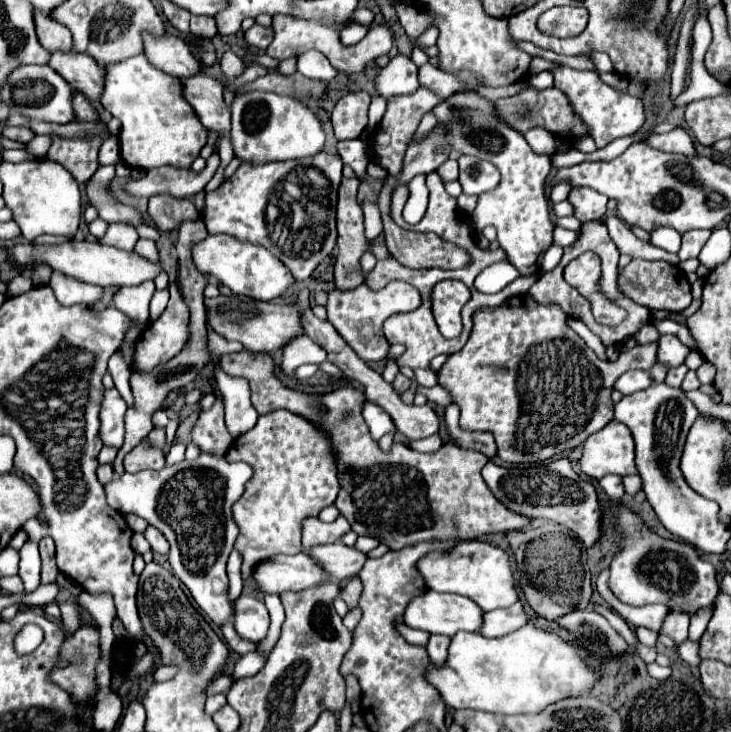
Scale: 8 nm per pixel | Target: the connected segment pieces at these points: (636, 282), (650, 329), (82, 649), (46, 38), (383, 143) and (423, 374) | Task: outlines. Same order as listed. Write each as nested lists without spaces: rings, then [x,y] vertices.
[[[631,260],[627,268],[619,272],[619,288],[621,292],[635,300],[637,304],[649,310],[673,310],[681,312],[691,304],[691,286],[687,282],[685,272],[669,262],[649,262],[649,260]]]
[[[645,325],[635,334],[634,338],[638,344],[647,344],[658,341],[660,334],[654,325]]]
[[[85,626],[85,628],[79,628],[73,636],[69,636],[63,644],[61,658],[69,660],[71,670],[69,670],[69,666],[67,668],[55,668],[51,672],[51,680],[55,684],[59,684],[63,690],[67,690],[71,696],[75,696],[75,700],[79,704],[83,704],[83,700],[87,700],[87,698],[91,698],[91,702],[93,702],[93,696],[95,696],[95,690],[97,690],[95,666],[99,662],[99,632],[97,632],[97,628]]]
[[[35,12],[35,26],[37,26],[37,38],[47,52],[71,52],[73,50],[71,32],[63,24],[55,22],[53,18],[41,12]]]
[[[423,86],[415,94],[395,96],[387,102],[387,112],[385,112],[381,124],[375,128],[375,138],[373,138],[373,144],[371,144],[371,154],[373,154],[373,148],[375,148],[375,158],[377,158],[379,166],[383,166],[389,174],[399,174],[401,172],[405,150],[407,150],[423,114],[429,112],[431,108],[435,108],[437,104],[439,104],[439,98]]]
[[[415,370],[415,378],[417,378],[417,382],[419,382],[421,386],[425,386],[425,388],[431,388],[431,386],[437,384],[437,374],[427,372],[427,370]]]

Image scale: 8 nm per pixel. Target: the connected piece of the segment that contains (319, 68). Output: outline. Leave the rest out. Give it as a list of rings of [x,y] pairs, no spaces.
[[[309,50],[297,58],[297,71],[305,78],[317,78],[325,82],[331,82],[337,76],[331,62],[315,50]]]

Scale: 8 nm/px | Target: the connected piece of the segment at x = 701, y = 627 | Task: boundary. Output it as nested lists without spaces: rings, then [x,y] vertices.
[[[713,606],[701,608],[695,614],[691,614],[691,626],[689,626],[689,640],[699,640],[707,628],[707,622],[713,616]]]

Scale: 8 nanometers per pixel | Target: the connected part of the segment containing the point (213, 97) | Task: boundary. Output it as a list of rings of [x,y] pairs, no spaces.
[[[197,74],[183,80],[183,94],[197,112],[207,130],[217,130],[221,135],[219,156],[221,164],[205,187],[206,192],[216,190],[225,180],[224,170],[233,159],[231,146],[231,108],[223,100],[223,86],[211,76]]]

